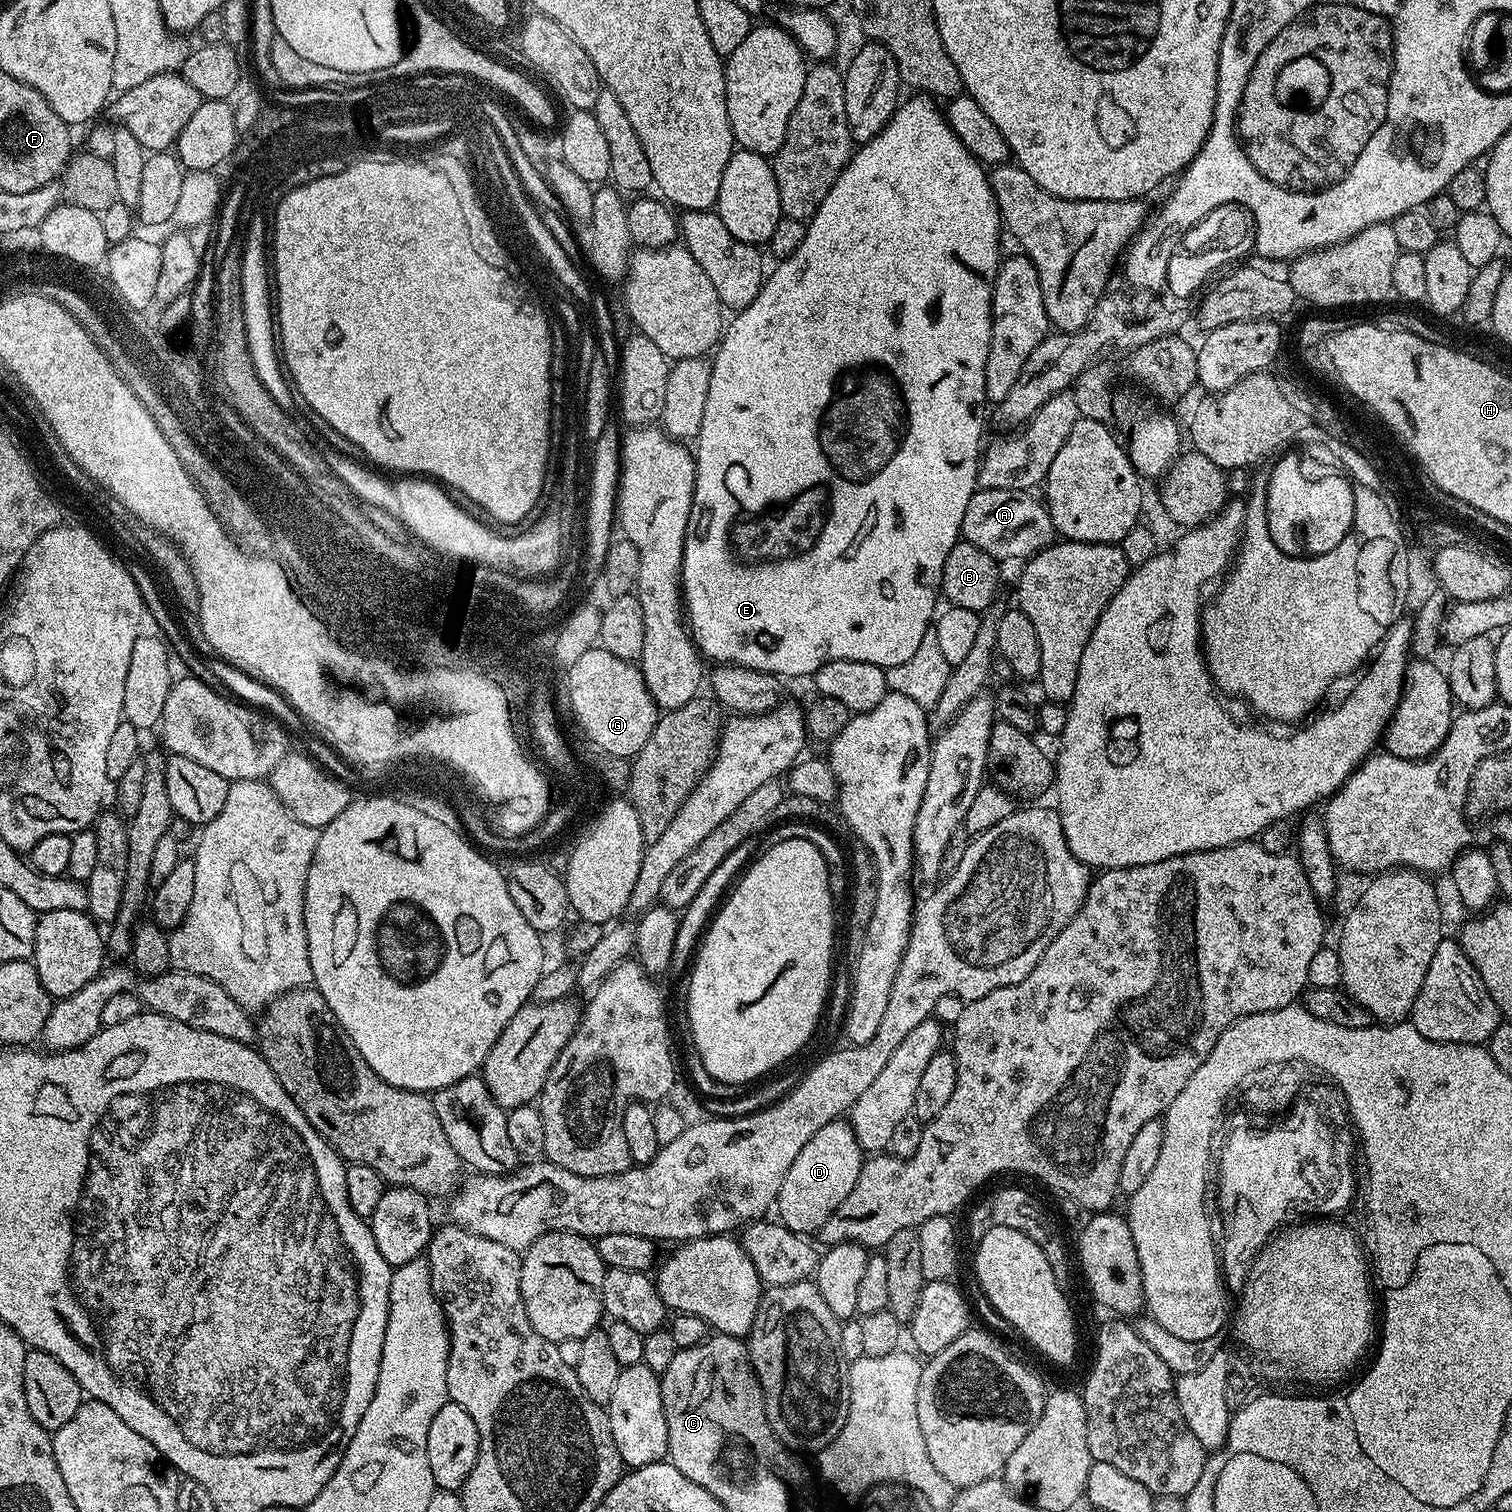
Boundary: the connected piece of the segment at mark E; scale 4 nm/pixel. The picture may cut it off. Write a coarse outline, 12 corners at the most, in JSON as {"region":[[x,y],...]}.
{"region":[[927,94],[711,357],[705,661],[887,669],[976,493],[1002,221]]}

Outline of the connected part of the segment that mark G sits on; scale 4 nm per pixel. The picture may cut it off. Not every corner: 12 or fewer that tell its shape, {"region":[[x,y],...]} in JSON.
{"region":[[605,648],[572,669],[584,729],[612,758],[654,734],[639,667]]}

